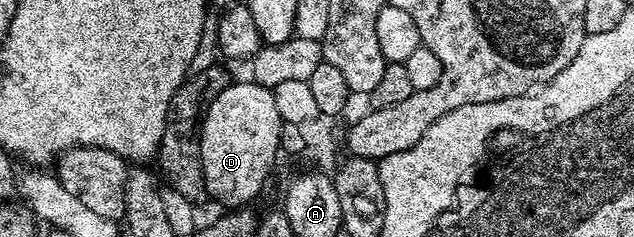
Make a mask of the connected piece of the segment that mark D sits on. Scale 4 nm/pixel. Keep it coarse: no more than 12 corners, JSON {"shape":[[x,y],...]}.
{"shape":[[233,81],[200,128],[207,197],[244,208],[280,149],[272,90]]}

